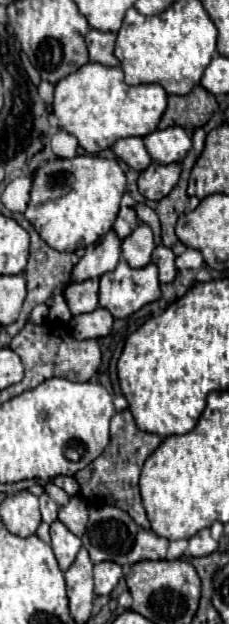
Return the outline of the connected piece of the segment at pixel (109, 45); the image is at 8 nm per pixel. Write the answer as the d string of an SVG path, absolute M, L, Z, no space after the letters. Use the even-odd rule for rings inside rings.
M89 30L85 36L87 48L89 48L89 60L107 64L107 66L119 66L119 60L113 54L117 34L115 32L101 32L101 30Z

